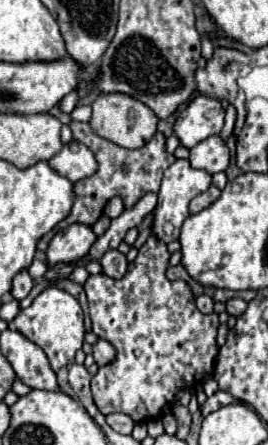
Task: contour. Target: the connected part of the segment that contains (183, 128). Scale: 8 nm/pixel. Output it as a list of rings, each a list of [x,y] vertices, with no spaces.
[[[197,96],[177,118],[175,134],[181,144],[193,148],[201,140],[219,134],[225,122],[225,108],[211,96]]]

